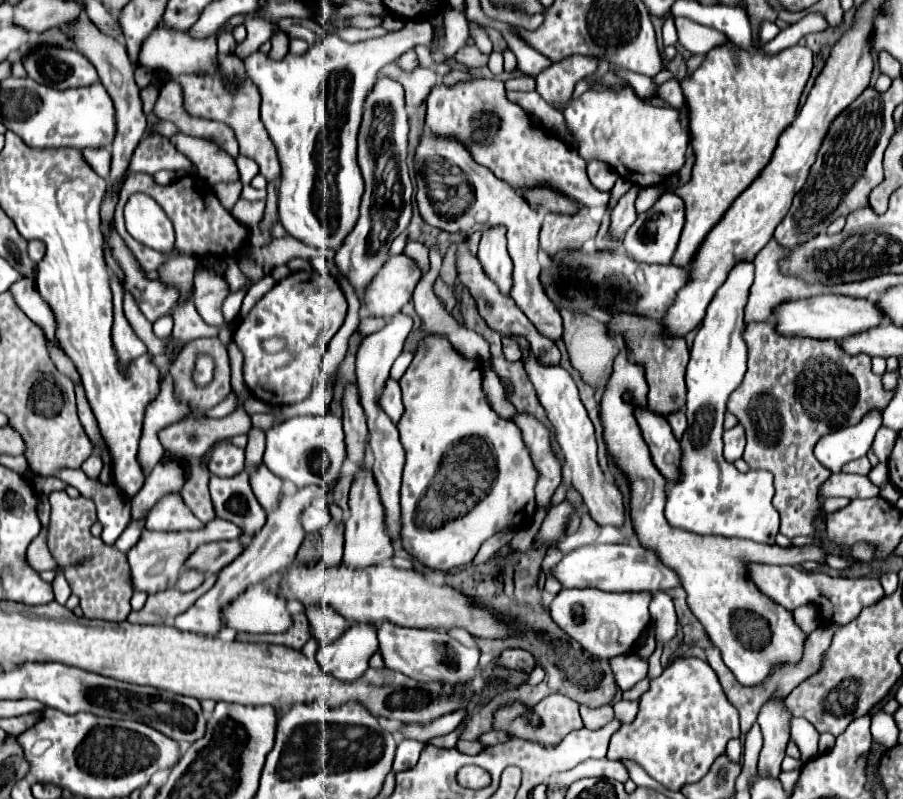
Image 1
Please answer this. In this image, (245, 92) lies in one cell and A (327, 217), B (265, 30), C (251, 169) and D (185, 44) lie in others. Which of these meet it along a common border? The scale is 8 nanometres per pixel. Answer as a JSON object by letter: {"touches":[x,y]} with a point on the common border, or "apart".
{"A":{"touches":[263,122]},"B":{"touches":[239,56]},"C":{"touches":[252,160]},"D":{"touches":[196,73]}}

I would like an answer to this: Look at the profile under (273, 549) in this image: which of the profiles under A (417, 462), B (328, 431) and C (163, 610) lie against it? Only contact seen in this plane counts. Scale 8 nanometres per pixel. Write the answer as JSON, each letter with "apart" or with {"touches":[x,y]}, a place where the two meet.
{"A":"apart","B":{"touches":[318,485]},"C":{"touches":[196,599]}}

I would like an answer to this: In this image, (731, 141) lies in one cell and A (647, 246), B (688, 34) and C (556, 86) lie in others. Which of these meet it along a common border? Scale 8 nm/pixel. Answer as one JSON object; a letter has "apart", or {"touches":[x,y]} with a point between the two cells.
{"A":{"touches":[684,220]},"B":{"touches":[717,47]},"C":"apart"}

